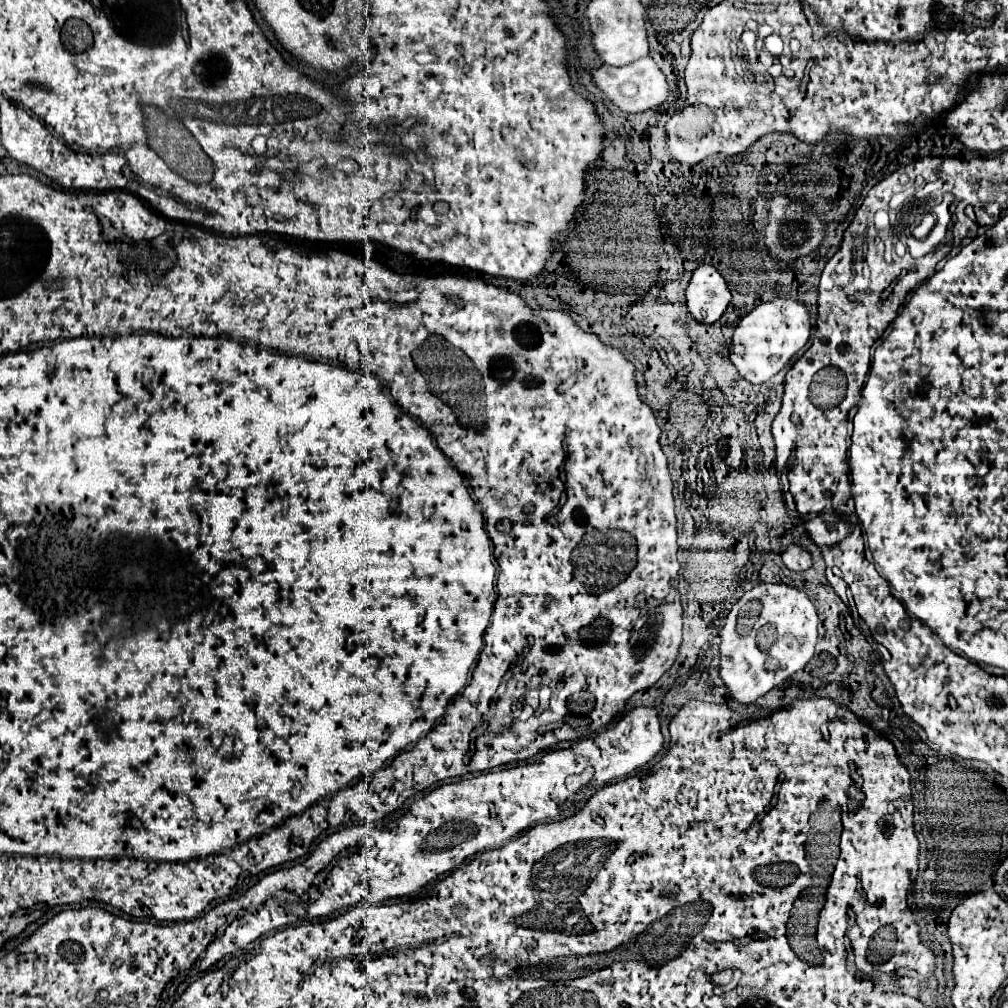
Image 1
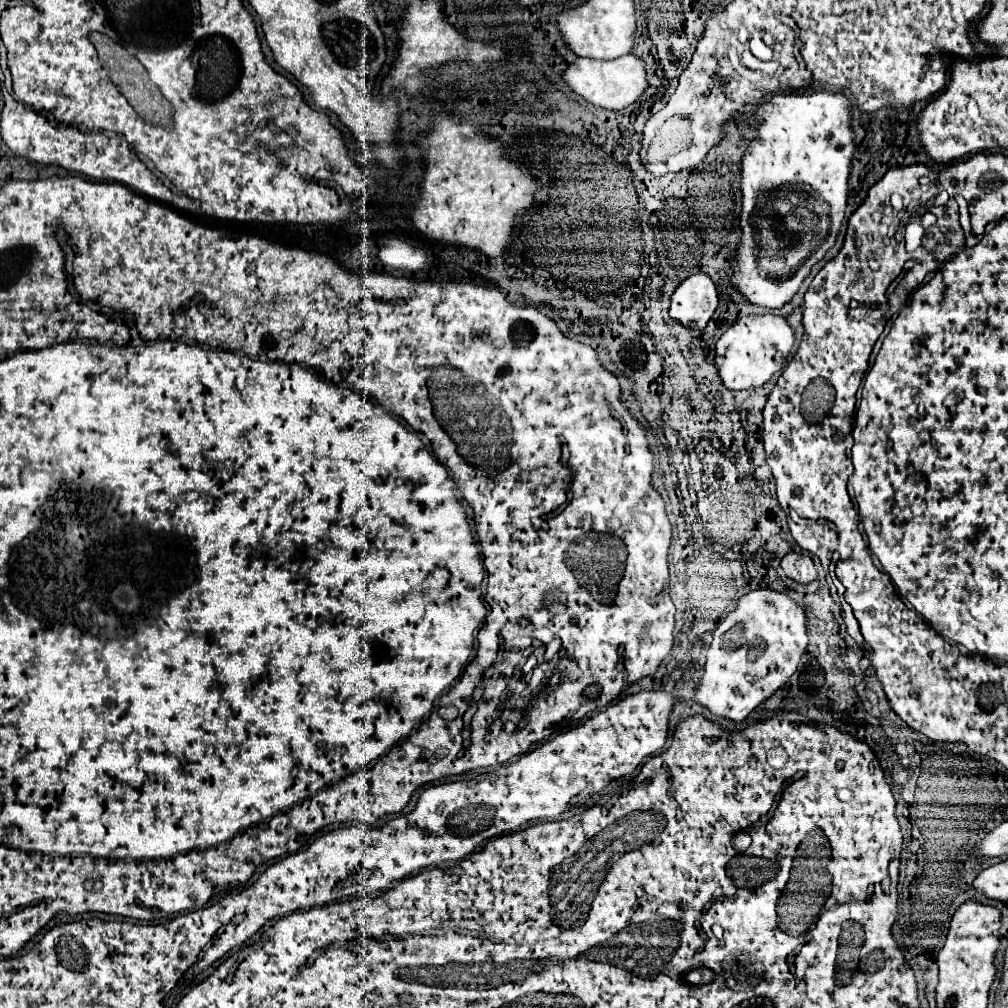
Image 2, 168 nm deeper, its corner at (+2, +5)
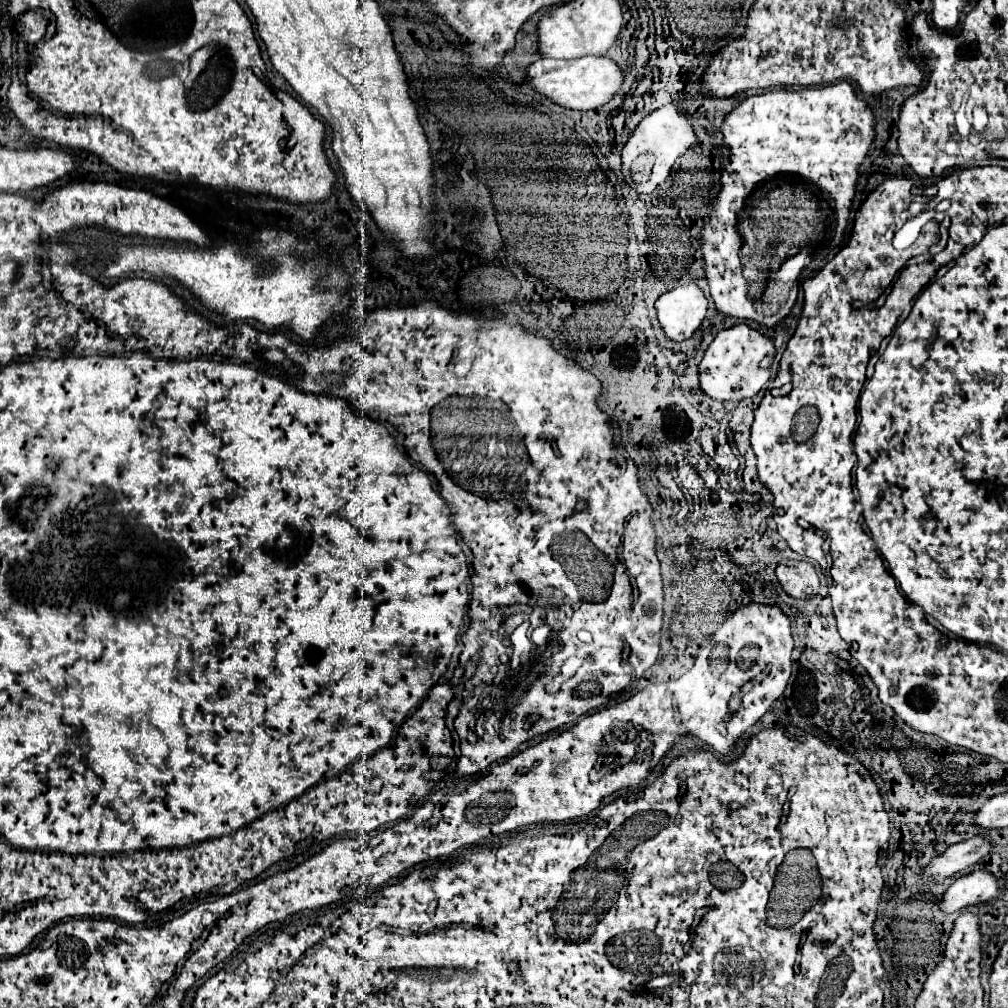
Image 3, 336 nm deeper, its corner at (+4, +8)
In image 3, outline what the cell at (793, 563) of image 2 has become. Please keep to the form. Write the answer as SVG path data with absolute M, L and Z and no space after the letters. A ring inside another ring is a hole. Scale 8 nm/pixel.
M781 560L775 574L783 590L793 598L813 598L819 592L819 576L811 562Z

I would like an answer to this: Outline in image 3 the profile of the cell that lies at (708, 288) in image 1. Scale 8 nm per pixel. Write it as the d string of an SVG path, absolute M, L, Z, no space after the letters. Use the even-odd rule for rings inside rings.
M683 284L665 292L657 302L657 318L665 334L681 342L701 326L707 316L707 298L697 284Z

